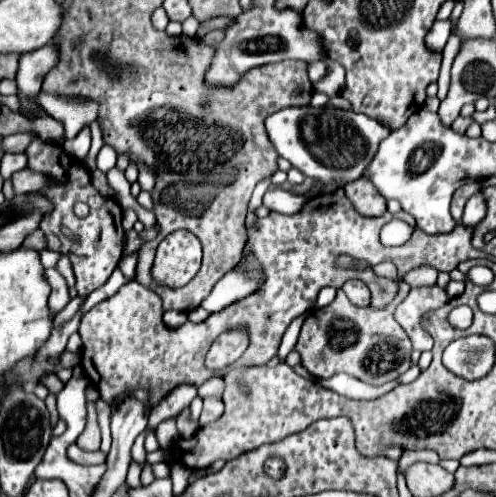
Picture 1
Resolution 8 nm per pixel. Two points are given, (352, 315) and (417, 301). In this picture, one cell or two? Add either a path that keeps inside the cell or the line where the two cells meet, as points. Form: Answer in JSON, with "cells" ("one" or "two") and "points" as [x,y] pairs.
{"cells":"two","points":[[412,290],[407,295],[407,298],[401,304],[398,304],[394,312],[394,318],[410,337],[413,350]]}

